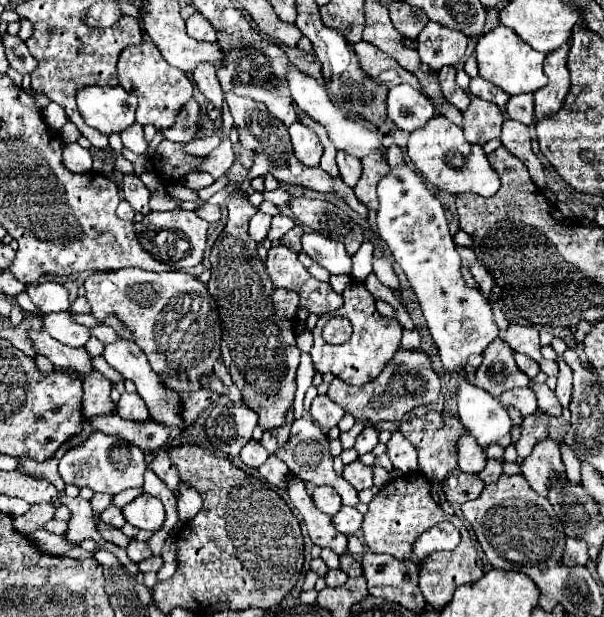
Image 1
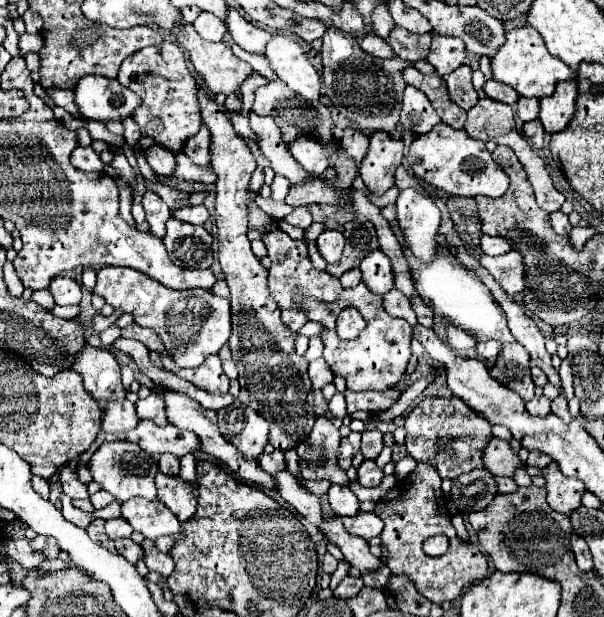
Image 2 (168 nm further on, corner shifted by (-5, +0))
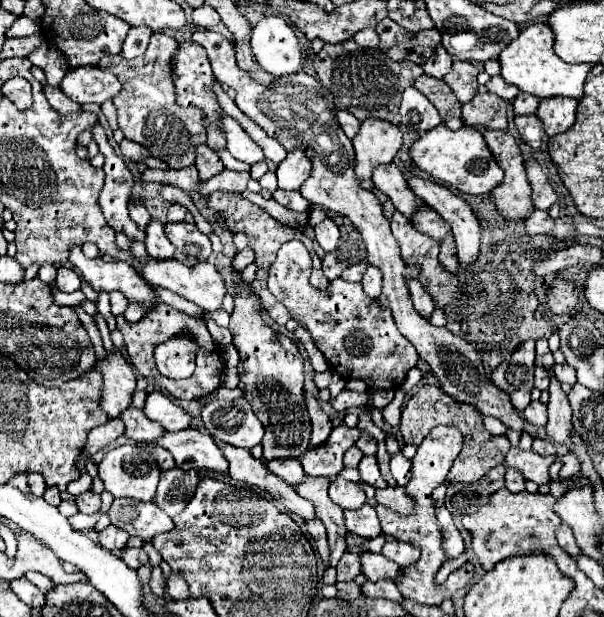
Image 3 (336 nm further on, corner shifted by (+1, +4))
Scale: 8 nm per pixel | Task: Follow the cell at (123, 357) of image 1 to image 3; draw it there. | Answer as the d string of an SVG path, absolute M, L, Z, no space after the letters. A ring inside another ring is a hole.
M221 444L221 450L225 452L225 458L229 460L229 476L235 480L241 480L249 486L259 486L261 490L269 492L275 502L287 508L287 512L297 514L305 522L317 520L315 508L309 500L301 498L289 484L285 484L281 478L277 478L273 472L267 470L267 466L253 458L249 450L243 448L229 448L227 444Z

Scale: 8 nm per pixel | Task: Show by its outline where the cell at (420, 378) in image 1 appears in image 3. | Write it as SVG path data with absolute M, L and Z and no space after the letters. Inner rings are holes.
M343 390L343 392L337 394L337 398L331 400L331 406L333 406L335 412L347 412L347 408L351 408L351 406L363 406L365 402L367 402L367 394Z

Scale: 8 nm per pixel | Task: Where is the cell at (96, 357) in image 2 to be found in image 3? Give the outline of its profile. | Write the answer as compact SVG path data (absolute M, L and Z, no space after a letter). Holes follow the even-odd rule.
M119 352L107 354L107 360L97 360L95 370L101 370L103 382L105 382L101 408L111 418L117 418L123 410L131 406L131 398L137 386L135 370Z

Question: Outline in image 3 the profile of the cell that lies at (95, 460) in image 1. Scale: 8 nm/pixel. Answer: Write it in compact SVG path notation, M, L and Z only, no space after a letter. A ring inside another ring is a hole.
M125 444L105 454L103 462L99 464L99 478L103 480L105 490L111 492L115 498L127 496L127 498L135 498L141 502L151 502L157 490L157 482L159 482L159 468L151 452L141 450L135 444Z

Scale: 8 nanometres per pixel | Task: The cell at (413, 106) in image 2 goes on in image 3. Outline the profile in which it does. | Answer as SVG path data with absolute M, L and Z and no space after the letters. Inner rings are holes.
M407 88L403 92L399 116L403 126L409 126L419 134L429 132L443 122L437 108L417 88Z

